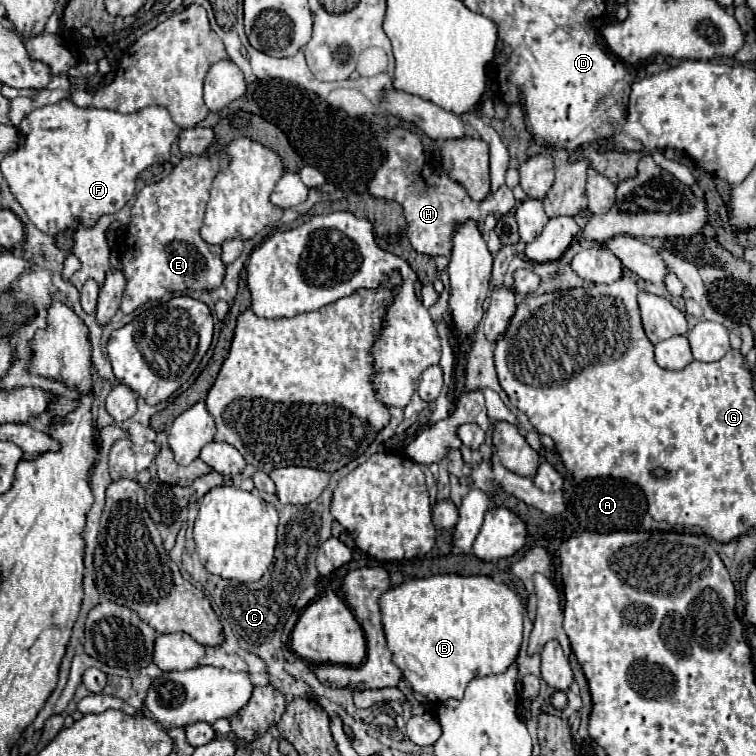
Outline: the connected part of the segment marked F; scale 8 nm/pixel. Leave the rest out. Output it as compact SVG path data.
M61 99L53 105L31 111L19 125L23 145L1 161L3 177L25 209L29 221L47 235L61 231L79 231L81 227L91 229L101 215L117 213L135 195L137 175L152 165L169 161L171 145L179 137L181 127L171 121L171 115L163 107L145 107L137 113L123 115L111 109L79 107L71 99Z

